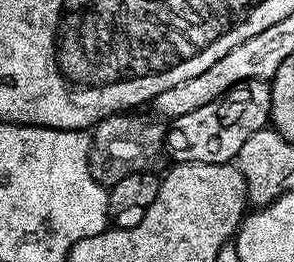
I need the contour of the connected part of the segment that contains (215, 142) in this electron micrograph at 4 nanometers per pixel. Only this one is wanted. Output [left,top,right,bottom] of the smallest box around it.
[165,80,270,164]

